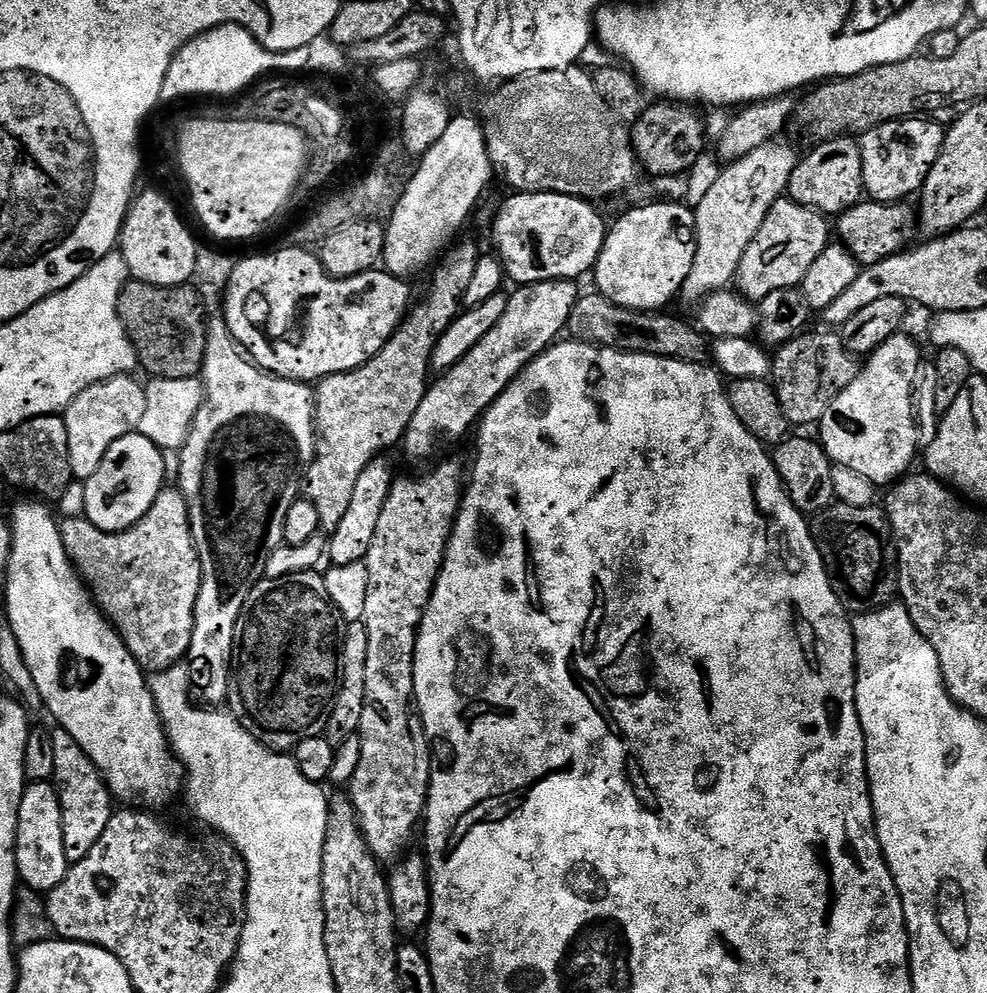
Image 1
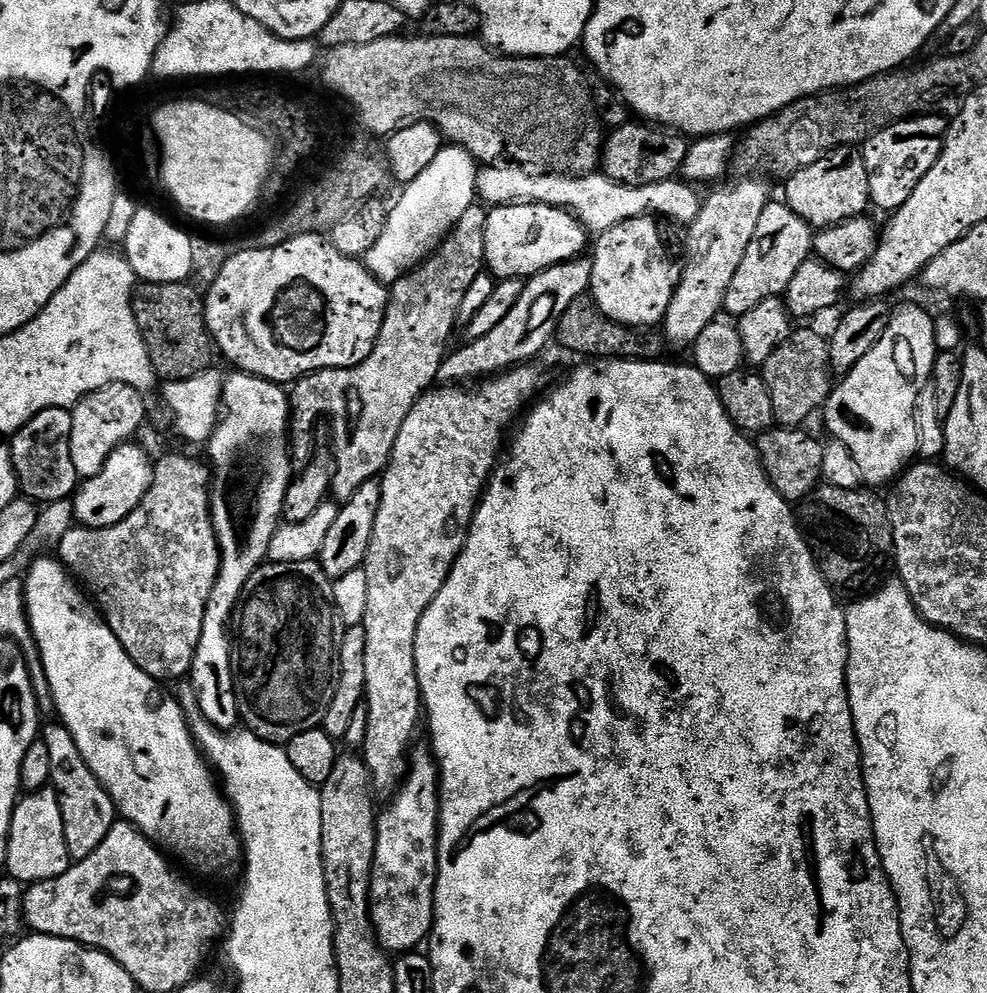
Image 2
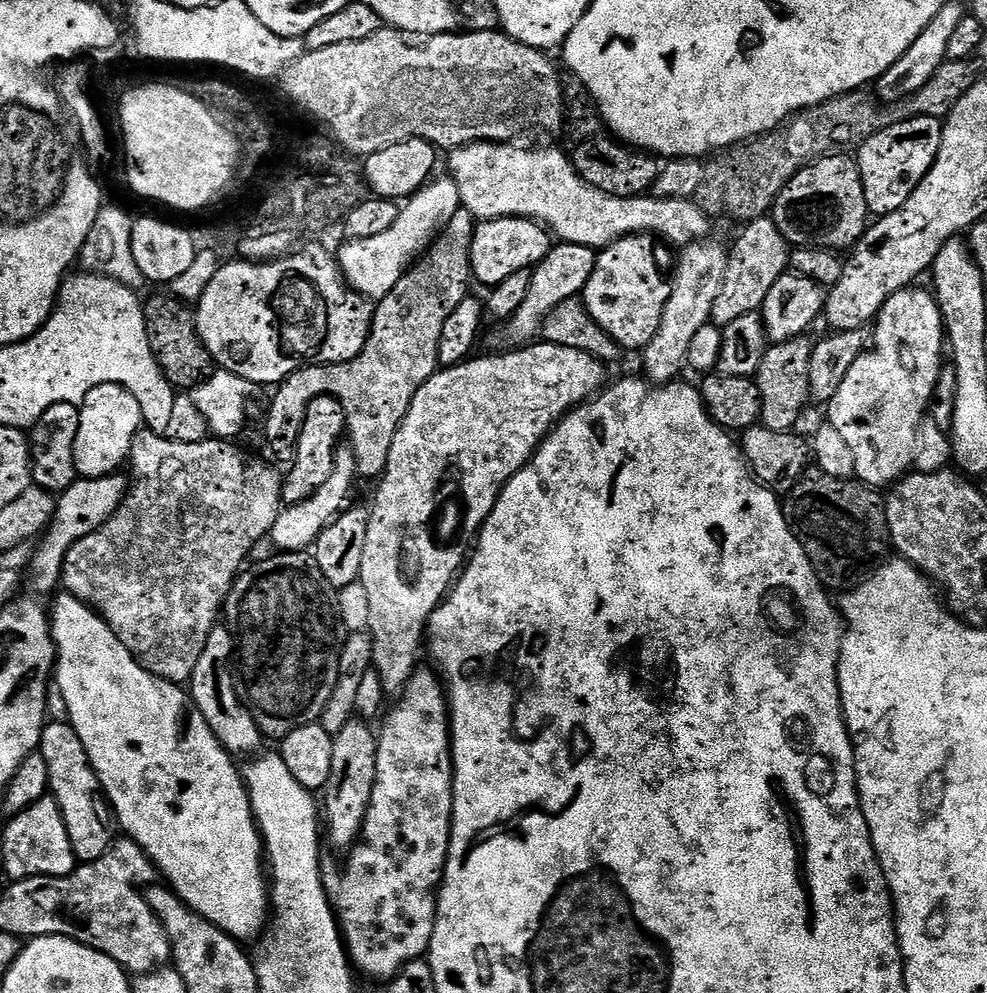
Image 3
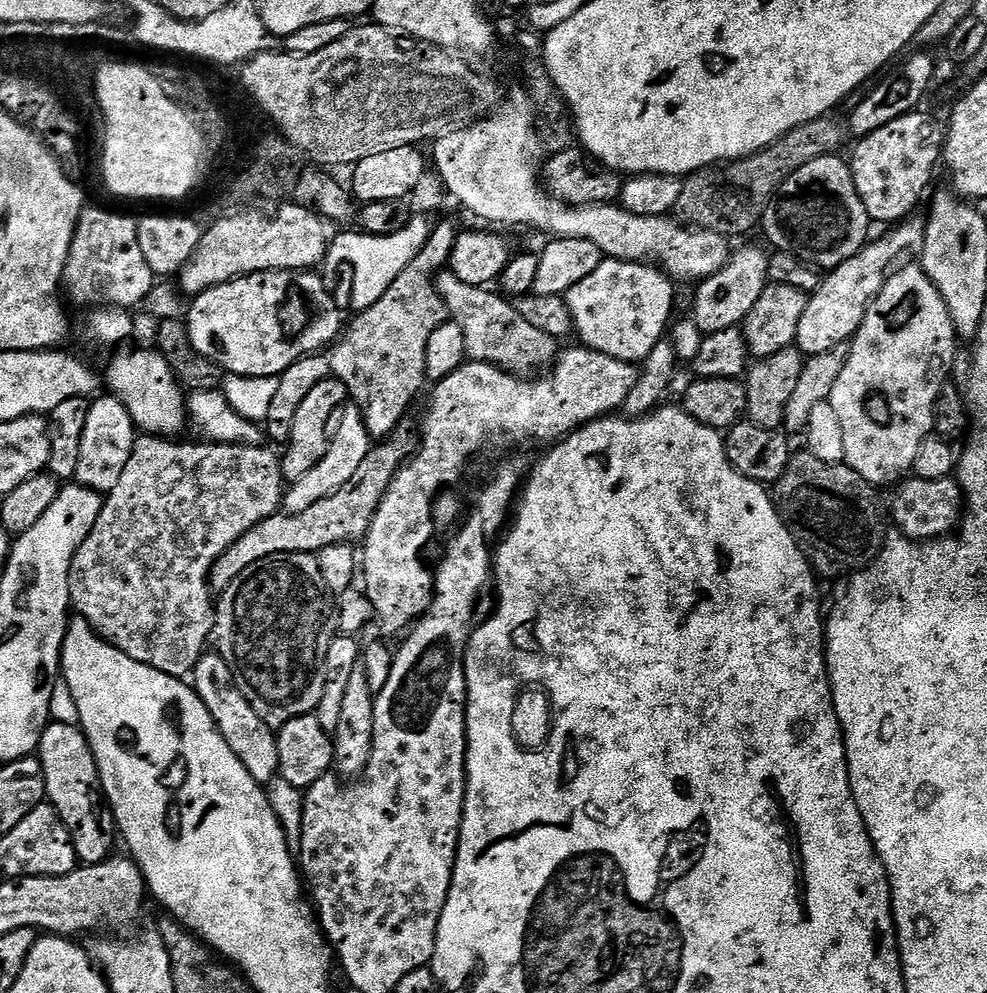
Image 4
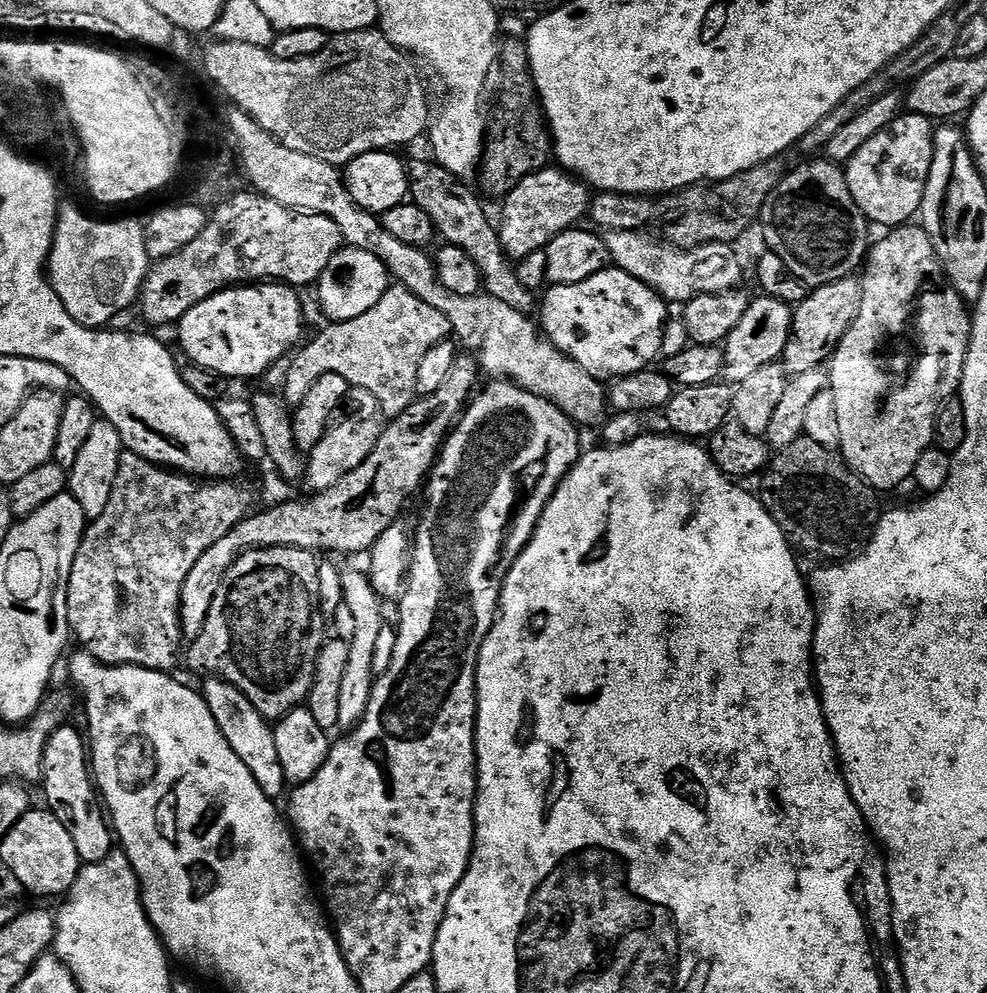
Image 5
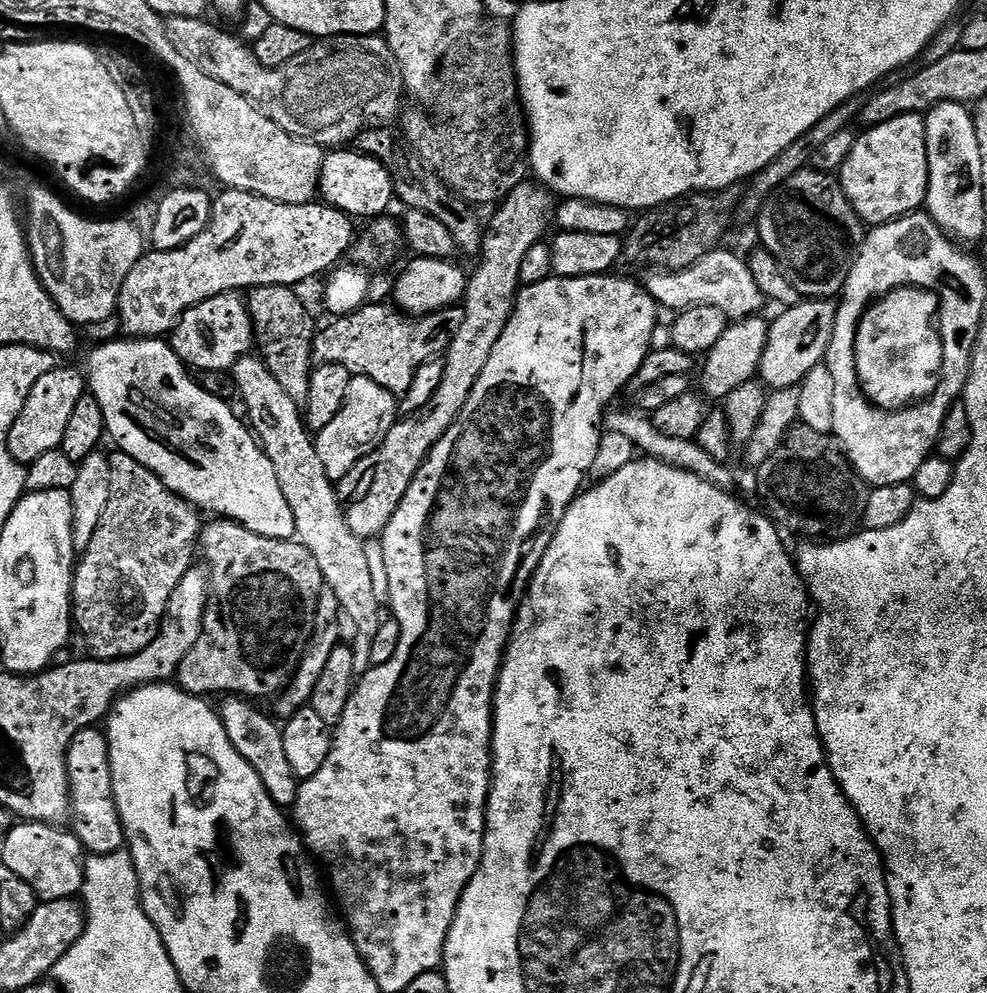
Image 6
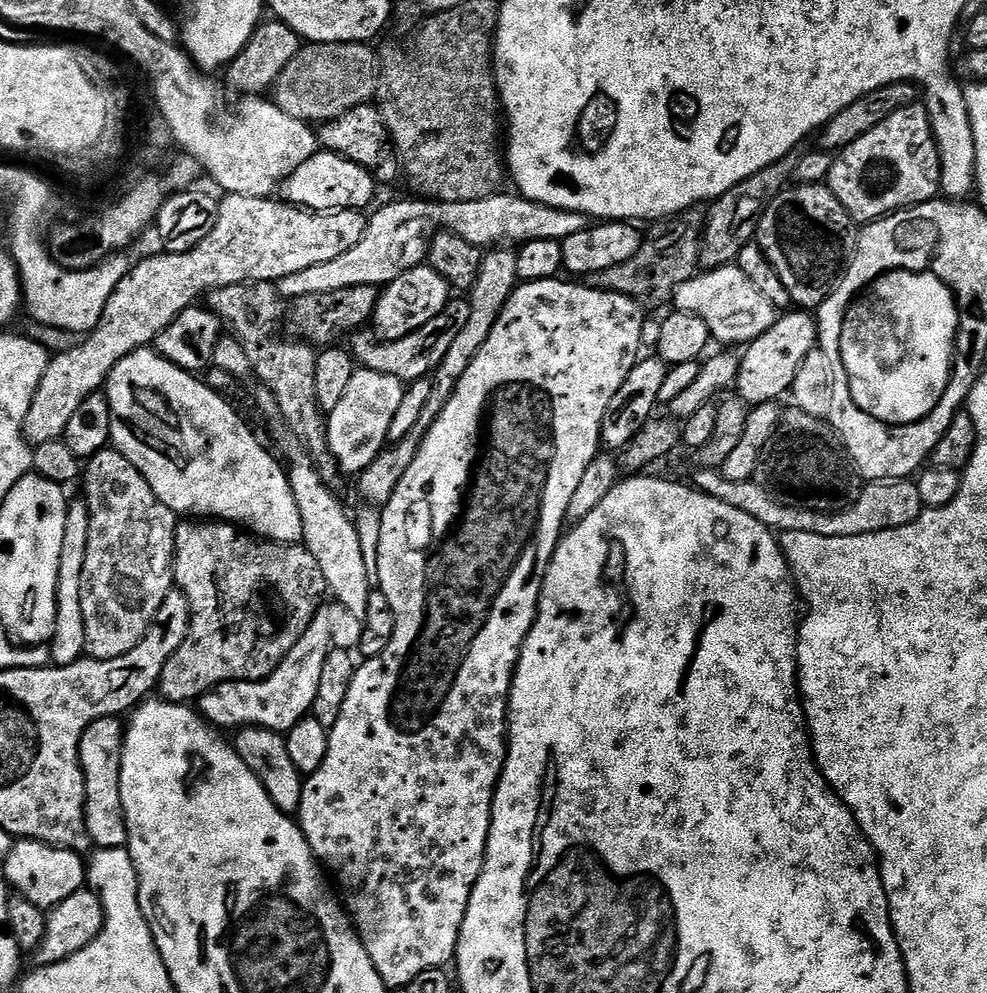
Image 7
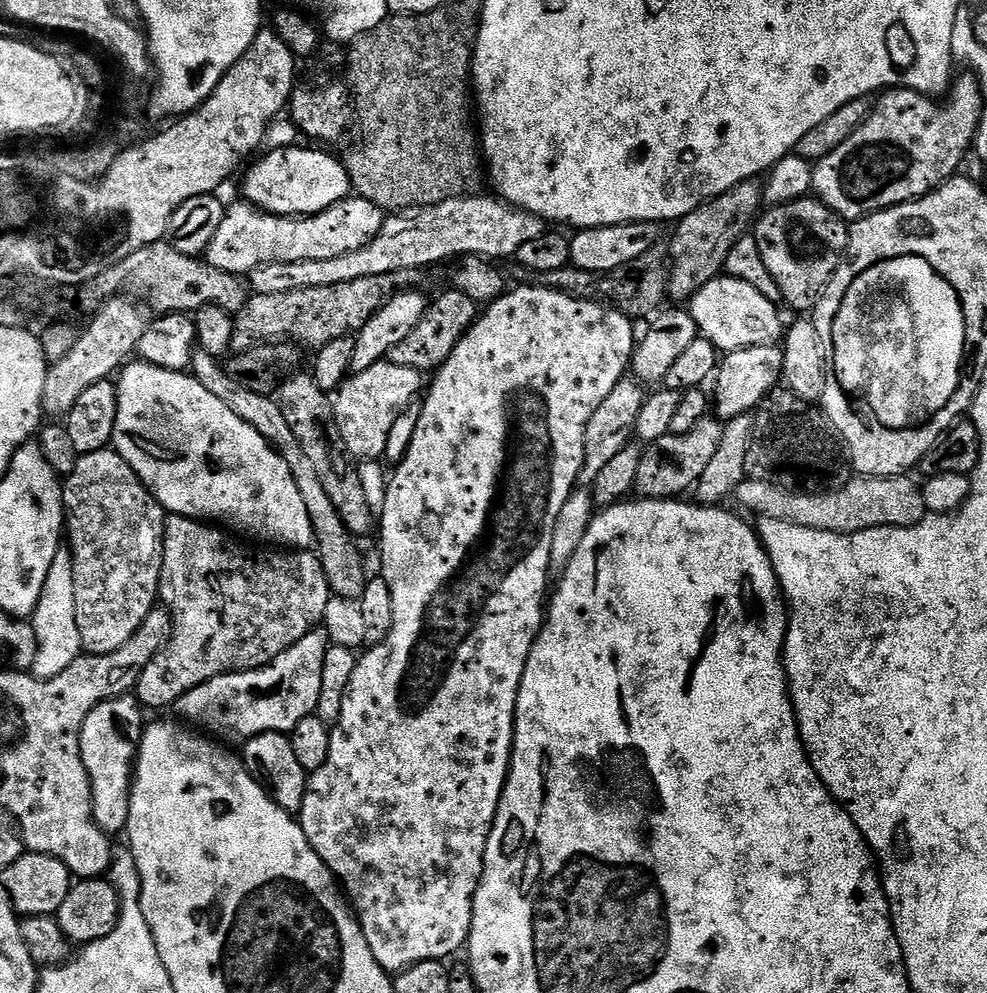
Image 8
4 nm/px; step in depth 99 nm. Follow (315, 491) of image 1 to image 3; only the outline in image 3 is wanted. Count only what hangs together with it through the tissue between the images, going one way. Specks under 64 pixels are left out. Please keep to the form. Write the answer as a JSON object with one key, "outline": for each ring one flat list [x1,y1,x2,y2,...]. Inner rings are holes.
{"outline":[[464,207,450,218,450,222,440,231,432,247,404,273,404,276,375,305,372,313,372,329,366,338,366,346,362,346,362,354,358,354,350,362,341,364,309,364,299,368,294,374,287,376,275,389,272,405,268,408,268,417,264,420,264,436,268,439,268,448,273,452,275,463,290,466,296,461,296,447,302,430,302,422,306,418,306,410,310,402,319,396,333,396,342,402,342,410,346,414,346,436,352,439,350,449,356,456,357,477,373,476,379,478,384,474,384,467,390,454,390,446,394,446,394,434,398,434,398,426,402,418,406,418,406,410,410,410,410,402,414,394,438,371,440,359,438,346,442,342,442,326,446,326,446,318,458,310,458,306,470,295,468,283,473,283,472,275,472,243,478,221]]}

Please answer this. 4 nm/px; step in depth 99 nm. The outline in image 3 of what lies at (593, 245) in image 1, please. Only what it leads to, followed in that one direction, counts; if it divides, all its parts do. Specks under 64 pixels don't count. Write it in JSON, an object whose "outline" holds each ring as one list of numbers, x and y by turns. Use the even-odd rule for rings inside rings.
{"outline":[[521,216,481,220,476,225,472,243,472,275,475,283,495,286,506,282,510,274,535,269,553,247,554,237,551,231,539,220,527,220]]}

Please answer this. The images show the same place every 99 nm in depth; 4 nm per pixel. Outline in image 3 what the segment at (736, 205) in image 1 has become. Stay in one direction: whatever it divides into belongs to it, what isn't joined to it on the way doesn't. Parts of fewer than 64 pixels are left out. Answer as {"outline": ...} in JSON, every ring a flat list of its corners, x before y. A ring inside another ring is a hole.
{"outline":[[715,238,699,240,683,249,676,264,676,276,671,277,670,302,662,312,662,320,651,342,642,350,643,375,654,386,673,383,682,370,685,371,691,339,698,330,711,321,713,306,718,299,718,290,726,278,729,249]]}

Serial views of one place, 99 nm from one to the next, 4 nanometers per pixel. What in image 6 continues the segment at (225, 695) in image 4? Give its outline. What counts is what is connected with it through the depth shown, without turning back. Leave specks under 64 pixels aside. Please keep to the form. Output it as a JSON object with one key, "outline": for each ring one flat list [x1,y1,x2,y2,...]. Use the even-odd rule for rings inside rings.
{"outline":[[228,698,224,705,219,705,220,721,224,724,226,734,230,738,230,742,234,746,234,750,238,750,238,754,242,754,242,758,246,758,246,762,250,762,250,766,254,766,254,770,258,774,258,778,262,778,262,786,266,786,266,790,270,794,270,798,281,810,288,810,296,803,296,790,298,781,294,770,290,770,290,762,286,758,286,746,282,746,282,738,284,733,281,725,271,715,263,716,258,709,255,708,255,703,249,702,244,698]]}

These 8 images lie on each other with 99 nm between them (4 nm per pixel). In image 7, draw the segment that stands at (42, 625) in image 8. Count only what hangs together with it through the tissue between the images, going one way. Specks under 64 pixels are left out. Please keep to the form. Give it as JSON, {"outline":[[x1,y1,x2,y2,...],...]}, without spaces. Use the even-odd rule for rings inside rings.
{"outline":[[83,498,68,505,66,531,62,537,62,559,58,562,56,591,56,625,50,641,50,660,53,665,73,664,85,655,86,622,82,622,82,566,86,566,86,546,90,542,90,510]]}

